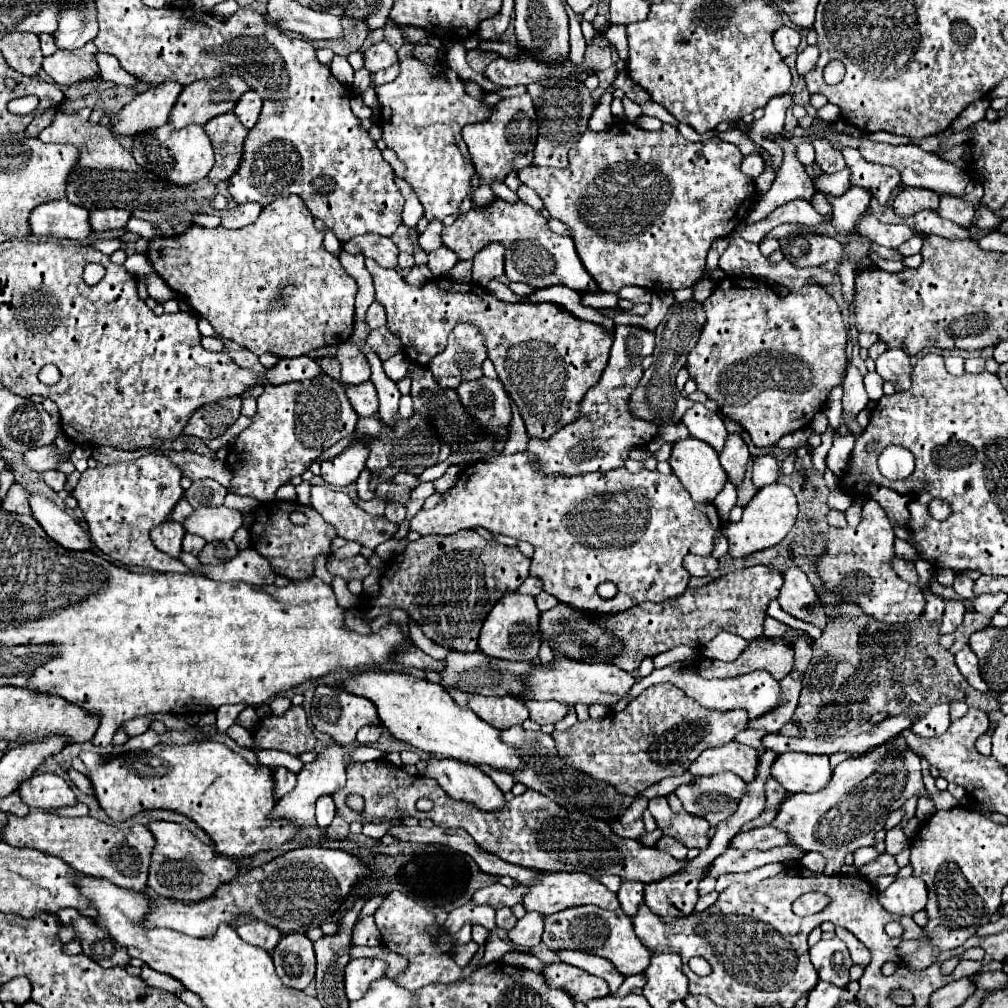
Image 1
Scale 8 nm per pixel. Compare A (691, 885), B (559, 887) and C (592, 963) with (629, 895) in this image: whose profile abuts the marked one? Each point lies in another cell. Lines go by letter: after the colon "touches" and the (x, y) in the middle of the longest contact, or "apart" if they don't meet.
A: touches (642, 892)
B: touches (618, 900)
C: apart

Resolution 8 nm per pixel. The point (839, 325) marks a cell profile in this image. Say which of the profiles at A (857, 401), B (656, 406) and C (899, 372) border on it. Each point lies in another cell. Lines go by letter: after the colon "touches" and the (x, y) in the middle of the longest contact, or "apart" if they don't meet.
A: touches (844, 373)
B: touches (699, 334)
C: apart

